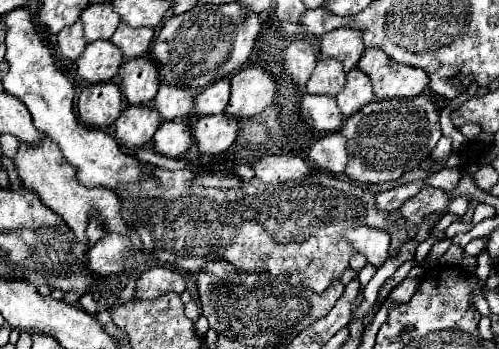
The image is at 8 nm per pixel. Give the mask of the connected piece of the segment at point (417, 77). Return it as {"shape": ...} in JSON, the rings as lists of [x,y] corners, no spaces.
{"shape":[[[365,49],[357,67],[369,75],[377,99],[415,97],[429,85],[429,75],[425,71],[397,63],[381,49]]]}

